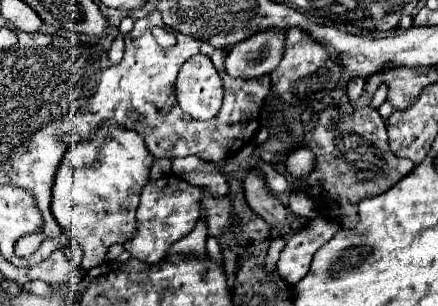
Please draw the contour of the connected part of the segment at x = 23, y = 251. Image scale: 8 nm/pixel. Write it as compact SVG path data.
M35 233L35 235L27 235L25 239L19 239L17 255L19 255L19 257L29 257L33 251L37 251L39 239L43 239L43 233Z

